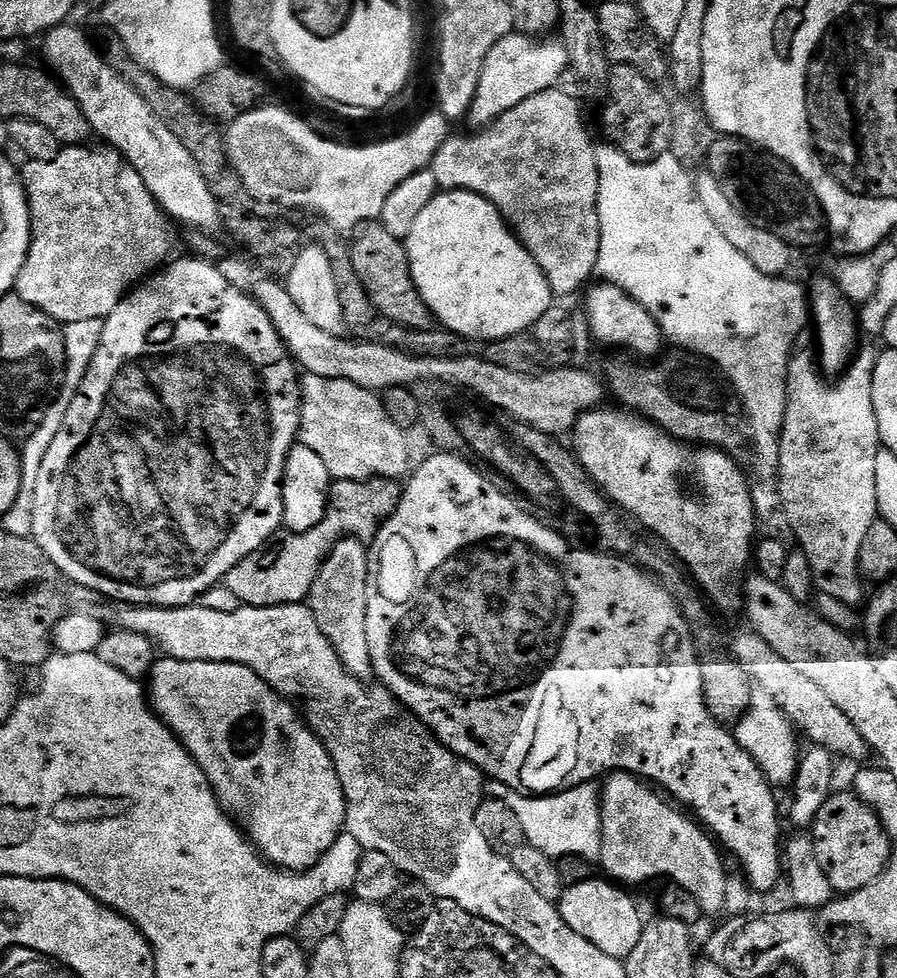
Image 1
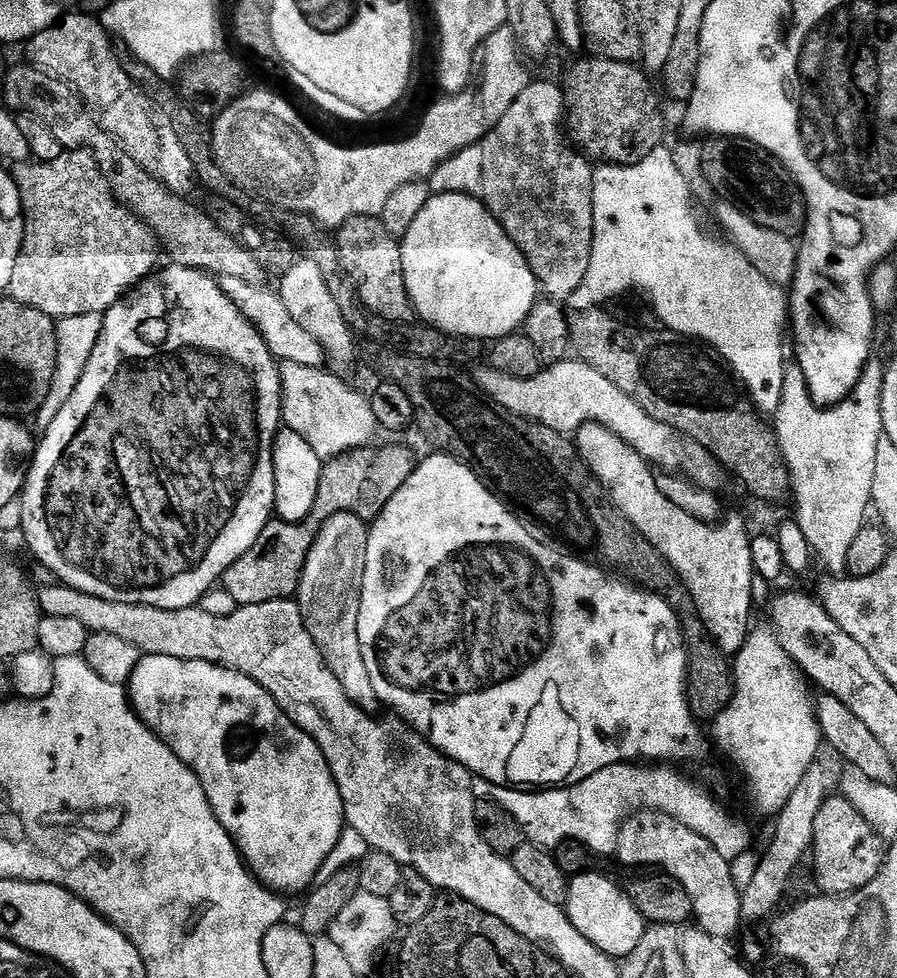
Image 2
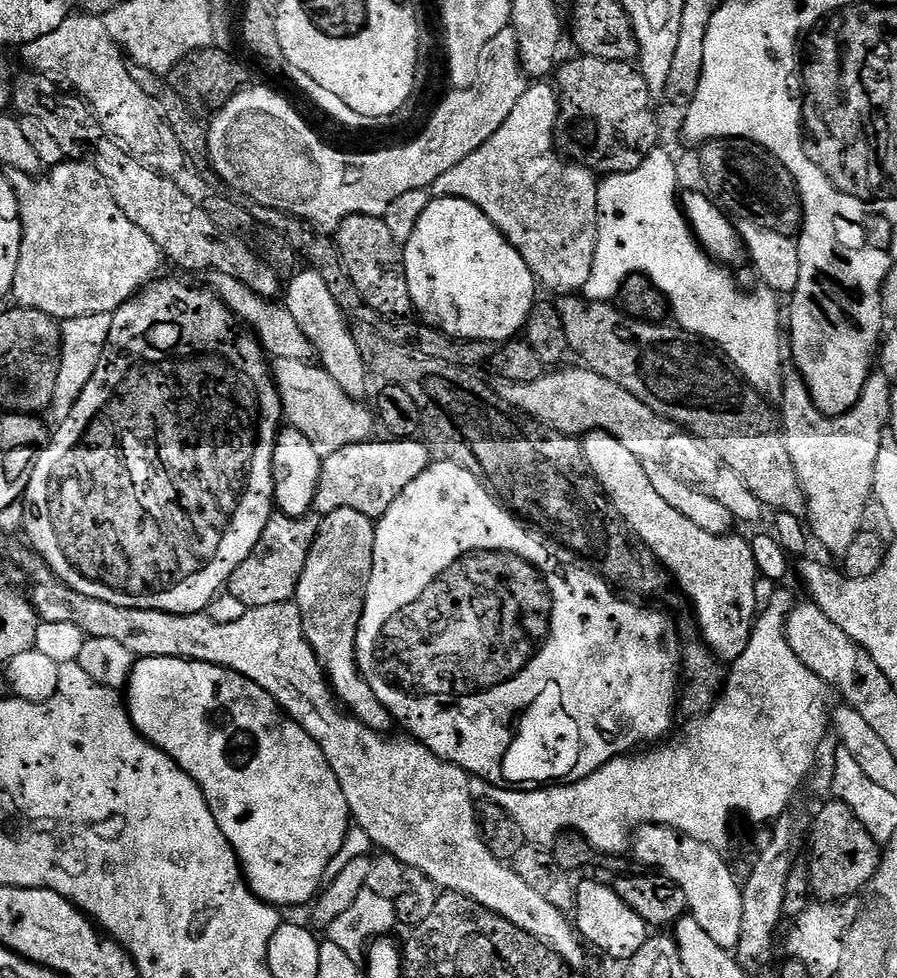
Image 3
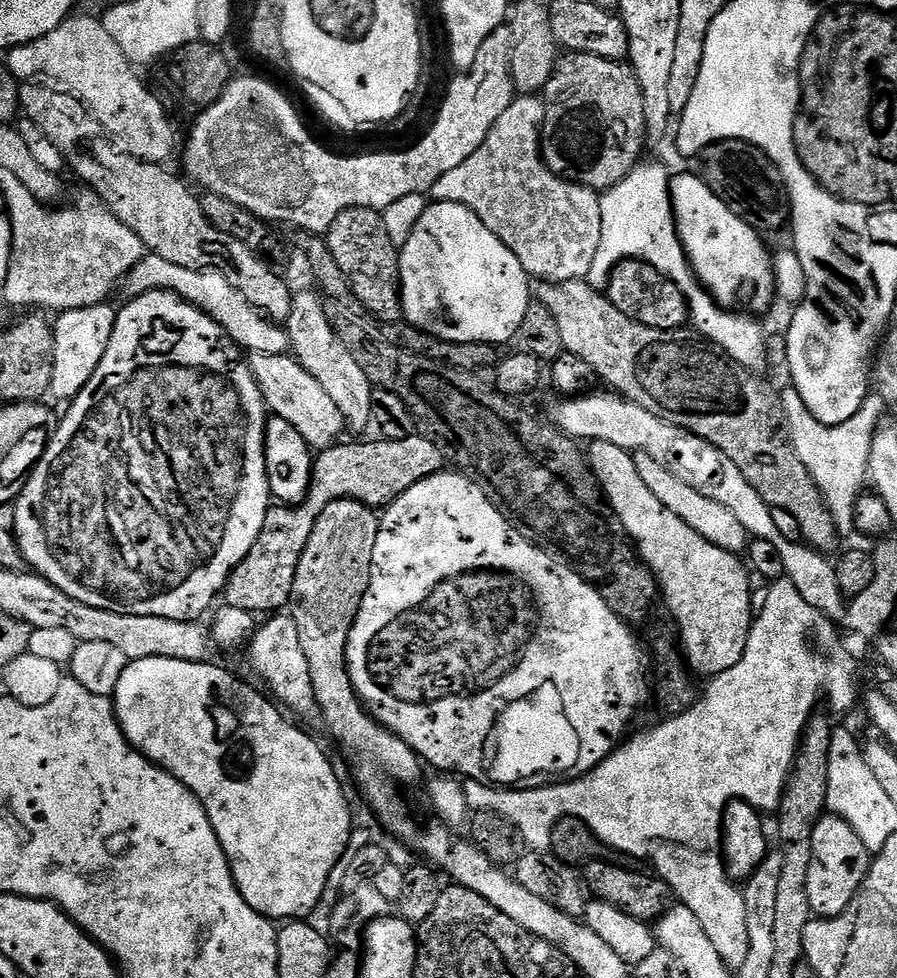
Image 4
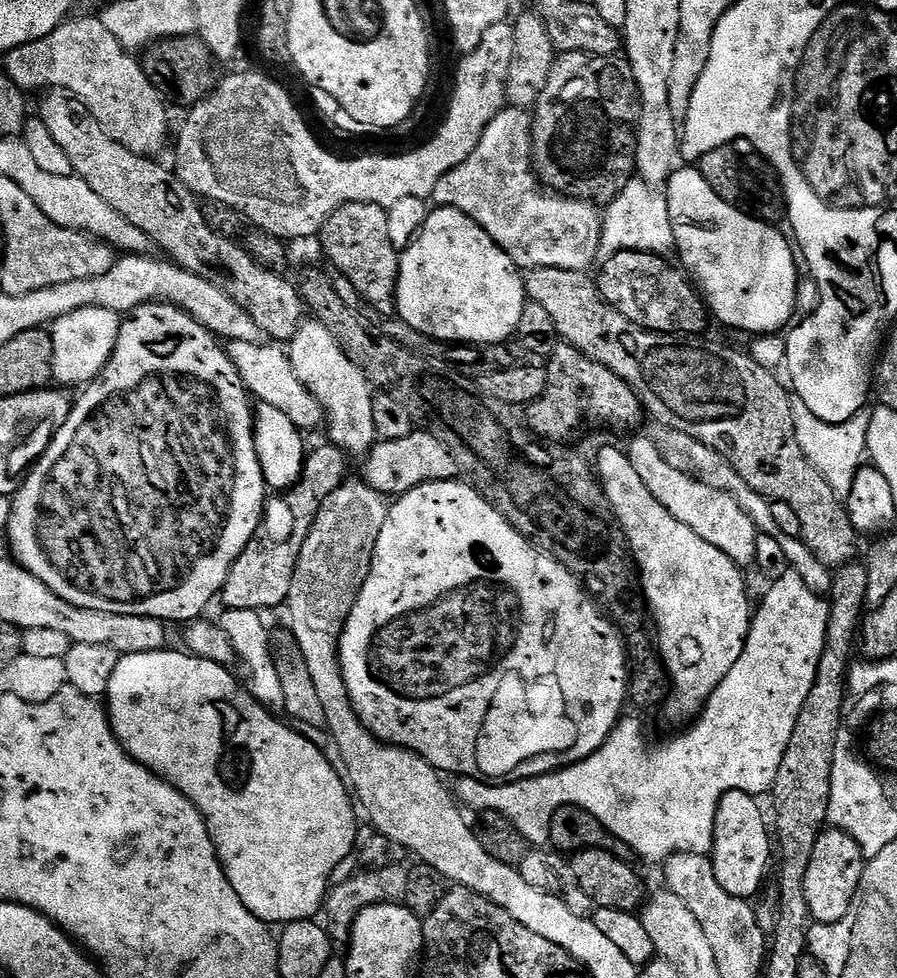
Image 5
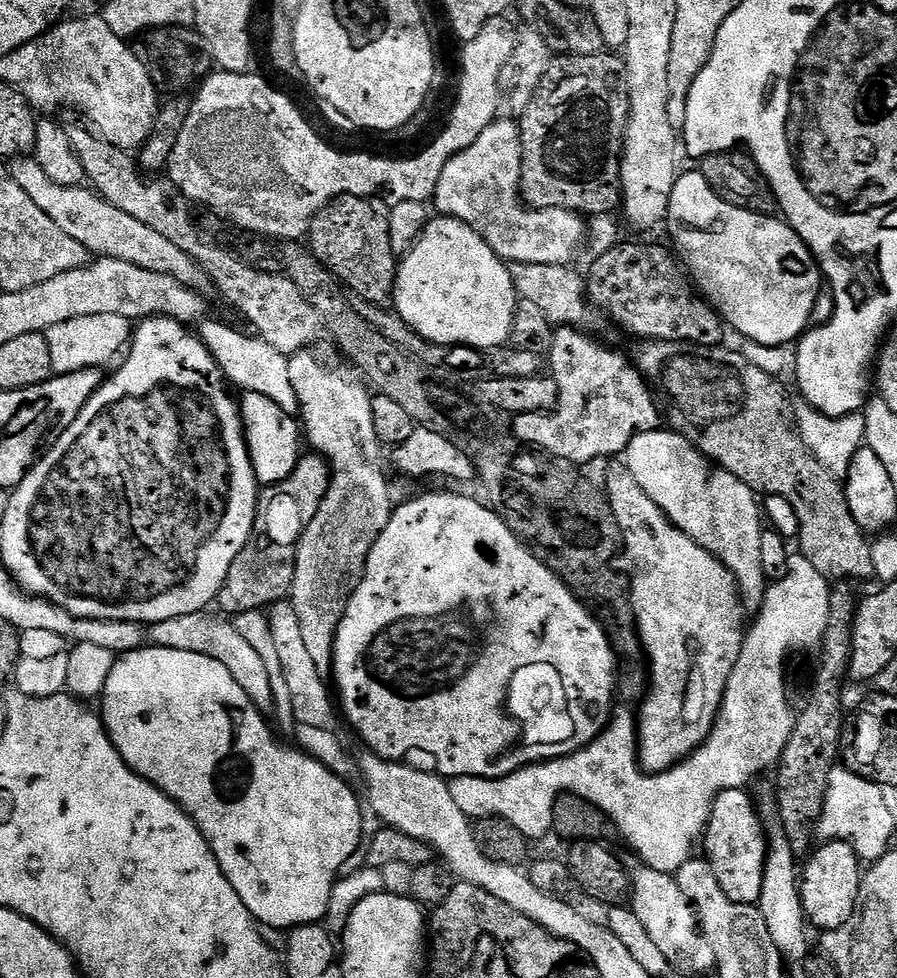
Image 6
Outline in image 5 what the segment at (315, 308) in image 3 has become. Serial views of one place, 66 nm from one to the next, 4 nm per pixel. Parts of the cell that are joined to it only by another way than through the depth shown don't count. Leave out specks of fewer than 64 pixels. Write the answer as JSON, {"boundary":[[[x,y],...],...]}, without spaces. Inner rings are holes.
{"boundary":[[[315,318],[305,319],[301,323],[290,341],[287,353],[292,360],[294,374],[298,374],[302,386],[310,389],[324,408],[327,439],[349,457],[367,457],[378,437],[374,430],[374,389],[364,376],[364,371],[350,362],[342,346],[338,346],[334,334],[330,334],[323,322]]]}

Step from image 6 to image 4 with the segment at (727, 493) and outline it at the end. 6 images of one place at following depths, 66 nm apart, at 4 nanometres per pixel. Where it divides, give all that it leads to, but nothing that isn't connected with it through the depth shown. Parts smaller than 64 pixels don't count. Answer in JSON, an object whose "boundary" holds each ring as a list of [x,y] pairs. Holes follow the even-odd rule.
{"boundary":[[[638,452],[635,453],[634,459],[638,466],[638,474],[642,474],[642,482],[646,482],[646,486],[650,486],[650,491],[658,497],[658,502],[662,502],[666,510],[674,510],[674,514],[678,514],[678,518],[682,518],[682,522],[686,522],[690,530],[698,530],[698,534],[702,534],[706,542],[714,542],[714,546],[727,552],[740,554],[747,549],[750,543],[748,531],[744,529],[742,522],[738,522],[738,518],[734,518],[734,514],[730,514],[730,510],[726,510],[726,506],[720,506],[718,502],[712,502],[710,498],[698,494],[698,490],[678,482],[678,478],[658,466],[658,462],[650,458],[650,454]]]}

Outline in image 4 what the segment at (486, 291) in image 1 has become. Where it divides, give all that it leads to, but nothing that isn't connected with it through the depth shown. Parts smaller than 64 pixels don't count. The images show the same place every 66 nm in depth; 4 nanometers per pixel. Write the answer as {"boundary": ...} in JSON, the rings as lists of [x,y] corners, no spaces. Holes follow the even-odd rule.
{"boundary":[[[432,202],[429,203],[426,214],[418,218],[418,226],[414,226],[414,234],[406,242],[406,246],[399,249],[400,253],[400,297],[404,299],[404,320],[413,328],[421,328],[424,332],[429,332],[431,336],[436,336],[439,340],[445,340],[447,344],[469,344],[478,342],[479,344],[494,344],[504,346],[508,339],[515,337],[522,326],[522,317],[526,314],[526,306],[530,303],[528,296],[528,283],[530,277],[522,262],[514,258],[514,254],[500,241],[494,233],[466,206],[455,204],[454,202]]]}

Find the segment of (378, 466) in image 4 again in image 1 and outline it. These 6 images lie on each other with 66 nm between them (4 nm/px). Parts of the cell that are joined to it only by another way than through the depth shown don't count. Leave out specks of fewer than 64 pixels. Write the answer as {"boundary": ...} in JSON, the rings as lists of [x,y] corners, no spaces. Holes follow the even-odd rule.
{"boundary":[[[373,478],[367,482],[362,480],[335,481],[330,489],[326,514],[322,518],[322,522],[318,522],[318,526],[314,526],[314,530],[309,532],[281,530],[277,532],[261,548],[254,550],[246,558],[242,558],[242,562],[238,562],[238,566],[234,566],[224,575],[223,587],[228,588],[230,594],[236,595],[241,605],[250,608],[269,608],[270,606],[305,603],[330,549],[339,540],[345,539],[347,536],[352,538],[359,537],[365,542],[375,540],[376,535],[380,533],[381,524],[392,516],[396,507],[399,506],[401,491],[401,485],[394,480]]]}

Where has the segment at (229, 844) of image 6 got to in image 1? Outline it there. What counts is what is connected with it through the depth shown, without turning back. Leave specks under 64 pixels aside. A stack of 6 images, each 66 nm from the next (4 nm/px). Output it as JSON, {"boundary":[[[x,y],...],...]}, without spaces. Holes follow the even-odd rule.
{"boundary":[[[157,662],[152,666],[151,680],[150,704],[156,715],[184,743],[212,783],[221,808],[247,833],[264,859],[290,872],[306,872],[314,867],[345,831],[348,804],[324,741],[302,726],[304,720],[297,705],[270,694],[266,681],[240,664]]]}

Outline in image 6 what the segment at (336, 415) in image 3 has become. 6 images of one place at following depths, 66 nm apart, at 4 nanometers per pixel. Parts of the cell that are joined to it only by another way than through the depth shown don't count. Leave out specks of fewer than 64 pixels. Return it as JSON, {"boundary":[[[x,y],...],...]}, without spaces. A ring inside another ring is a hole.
{"boundary":[[[208,318],[199,325],[198,335],[200,340],[214,354],[218,366],[224,372],[224,379],[229,385],[237,384],[244,392],[266,394],[270,402],[278,402],[282,410],[296,414],[299,413],[300,403],[294,394],[294,386],[290,383],[290,366],[288,357],[283,356],[270,342],[261,340],[255,334],[247,336],[236,328],[230,328],[218,320]]]}

